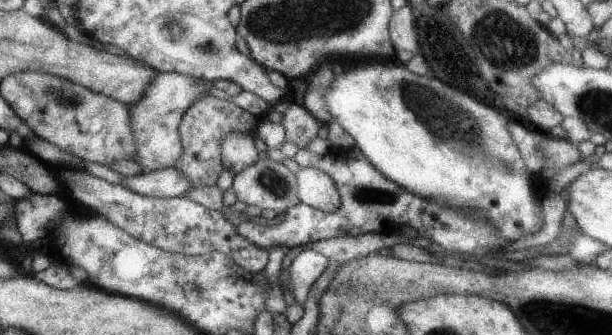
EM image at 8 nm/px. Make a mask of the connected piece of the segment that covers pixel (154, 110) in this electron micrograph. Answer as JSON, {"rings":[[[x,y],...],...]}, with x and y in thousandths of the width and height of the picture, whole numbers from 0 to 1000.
{"rings":[[[260,218],[245,239],[232,290],[217,310],[208,313],[212,352],[212,385],[217,397],[221,454],[216,472],[234,510],[252,510],[284,499],[294,475],[297,430],[291,376],[306,319],[325,284],[338,278],[328,242],[322,251],[320,236],[309,224],[292,218]]]}

